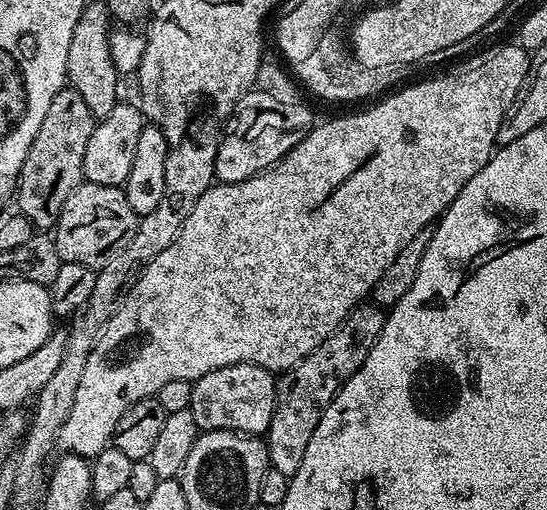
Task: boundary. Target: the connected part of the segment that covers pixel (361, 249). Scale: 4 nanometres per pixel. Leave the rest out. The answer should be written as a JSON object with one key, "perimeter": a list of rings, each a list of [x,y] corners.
{"perimeter":[[[511,43],[504,49],[497,50],[491,61],[485,62],[480,69],[467,69],[464,73],[453,74],[452,77],[435,77],[432,81],[419,81],[416,85],[401,90],[400,93],[392,92],[368,104],[368,109],[363,109],[360,113],[351,113],[348,117],[335,117],[332,121],[321,122],[320,125],[318,122],[307,137],[301,139],[301,143],[297,143],[297,147],[293,147],[276,165],[272,165],[263,173],[253,175],[241,183],[212,183],[205,191],[205,195],[197,199],[193,211],[189,211],[189,219],[185,219],[185,227],[181,227],[177,239],[173,239],[173,243],[169,243],[169,247],[165,247],[161,255],[154,257],[143,268],[143,272],[135,280],[135,286],[127,292],[122,307],[116,311],[113,319],[109,319],[101,339],[97,339],[97,347],[93,347],[93,352],[89,354],[85,372],[81,375],[81,383],[78,384],[73,398],[73,405],[69,407],[69,417],[65,419],[65,423],[61,423],[58,448],[61,447],[63,453],[72,453],[88,459],[95,458],[114,438],[121,415],[125,415],[125,411],[129,411],[133,403],[158,395],[161,387],[165,387],[165,383],[173,383],[173,379],[193,383],[209,371],[217,371],[230,365],[256,365],[268,369],[273,375],[282,375],[297,363],[301,363],[319,344],[325,343],[325,339],[339,328],[352,309],[370,294],[377,279],[385,275],[385,267],[389,267],[389,263],[397,259],[401,247],[405,247],[405,243],[409,243],[413,235],[438,221],[449,207],[449,203],[457,199],[461,187],[465,187],[465,183],[469,183],[469,179],[473,179],[473,175],[477,175],[477,171],[481,171],[485,163],[489,163],[491,154],[497,148],[497,131],[501,127],[501,119],[507,113],[513,99],[519,96],[530,66],[531,57],[528,50],[520,47],[518,43]]]}

